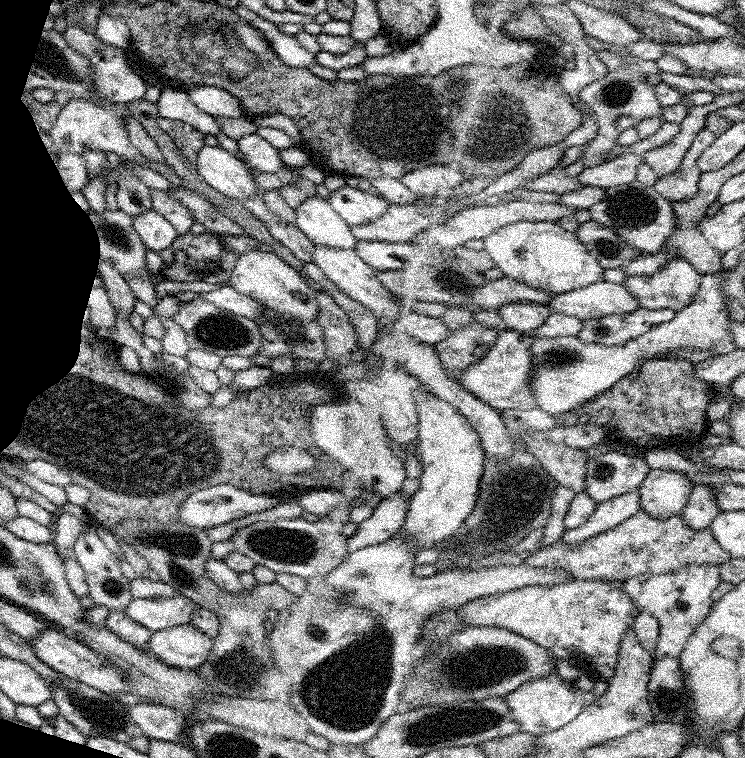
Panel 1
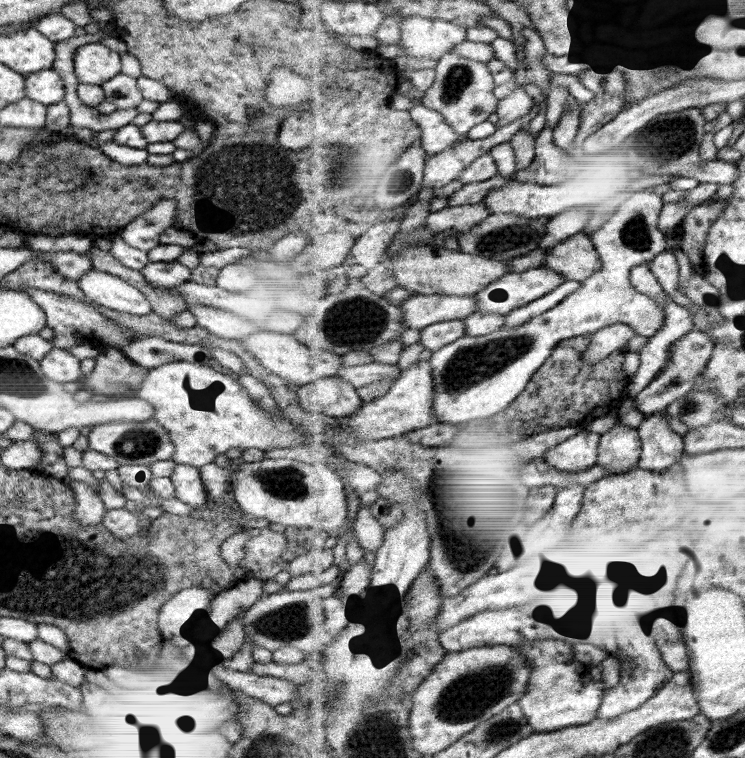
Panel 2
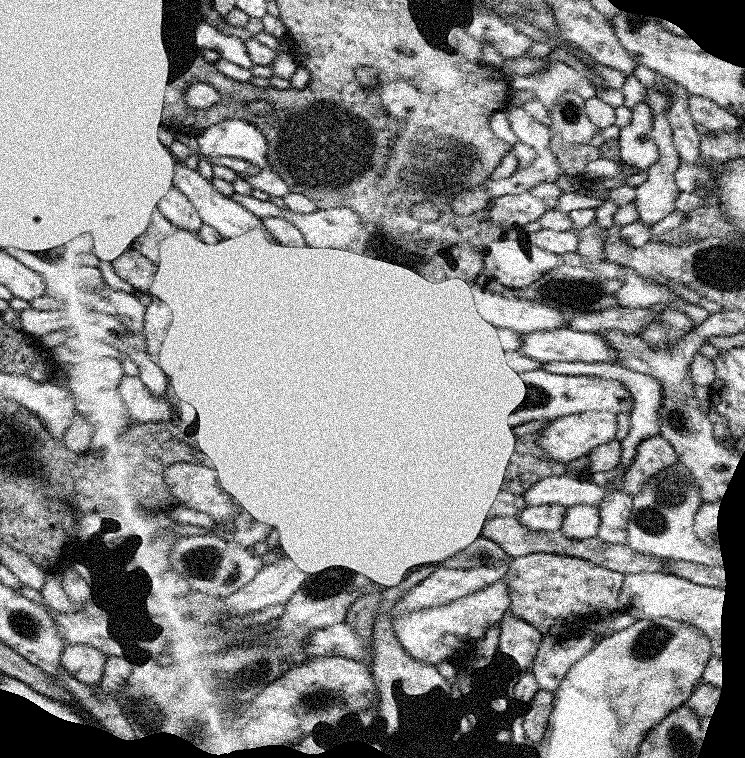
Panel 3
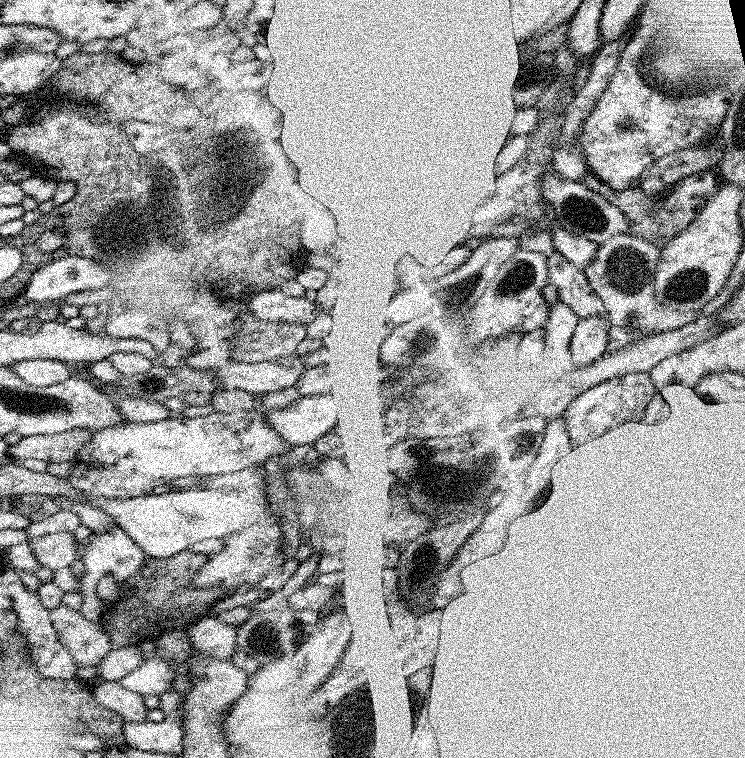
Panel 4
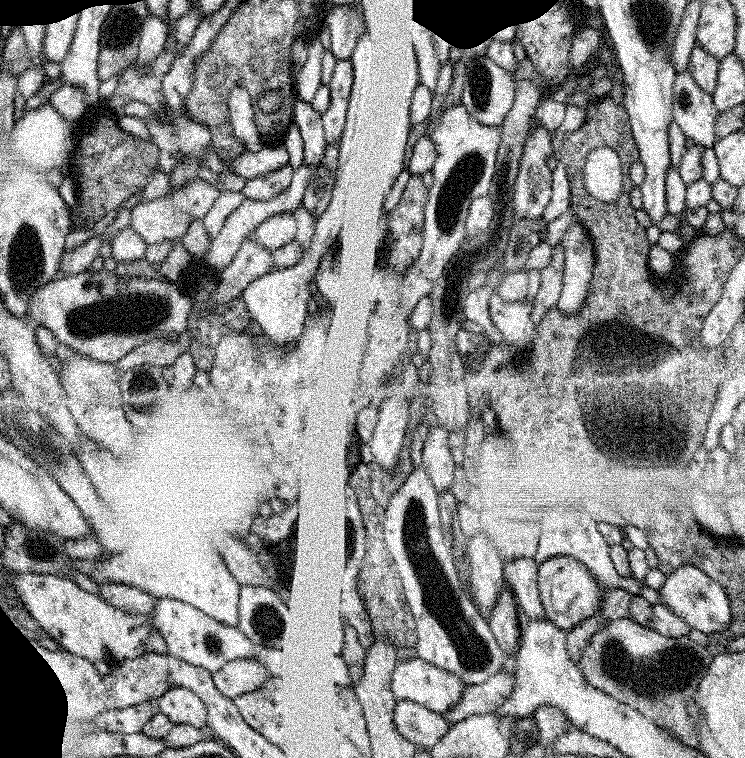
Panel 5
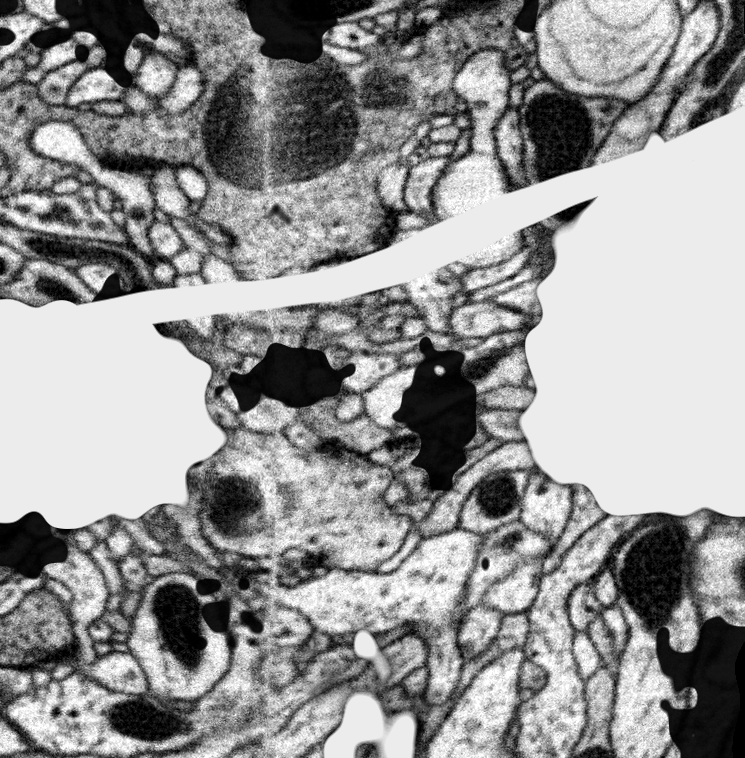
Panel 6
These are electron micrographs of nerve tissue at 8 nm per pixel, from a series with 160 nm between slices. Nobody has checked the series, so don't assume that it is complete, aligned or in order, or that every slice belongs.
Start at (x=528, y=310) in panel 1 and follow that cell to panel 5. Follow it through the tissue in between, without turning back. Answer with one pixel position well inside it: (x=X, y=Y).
(x=487, y=569)

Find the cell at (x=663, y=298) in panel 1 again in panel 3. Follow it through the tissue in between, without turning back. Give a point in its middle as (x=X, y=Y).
(x=722, y=473)

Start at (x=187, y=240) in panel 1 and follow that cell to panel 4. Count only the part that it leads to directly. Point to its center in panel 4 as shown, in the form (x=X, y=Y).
(x=61, y=449)

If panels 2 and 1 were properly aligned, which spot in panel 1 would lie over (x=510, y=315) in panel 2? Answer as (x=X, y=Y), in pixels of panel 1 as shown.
(x=605, y=323)

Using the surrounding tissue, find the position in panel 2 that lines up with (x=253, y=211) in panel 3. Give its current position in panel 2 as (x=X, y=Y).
(x=203, y=279)

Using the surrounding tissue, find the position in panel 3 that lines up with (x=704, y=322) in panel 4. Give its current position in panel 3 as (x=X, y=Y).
(x=703, y=571)

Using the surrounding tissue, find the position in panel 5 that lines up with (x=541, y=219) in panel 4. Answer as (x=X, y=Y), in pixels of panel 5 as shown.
(x=528, y=697)

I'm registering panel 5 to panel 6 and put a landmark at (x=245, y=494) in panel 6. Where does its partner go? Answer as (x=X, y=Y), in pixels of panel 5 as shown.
(x=281, y=360)

